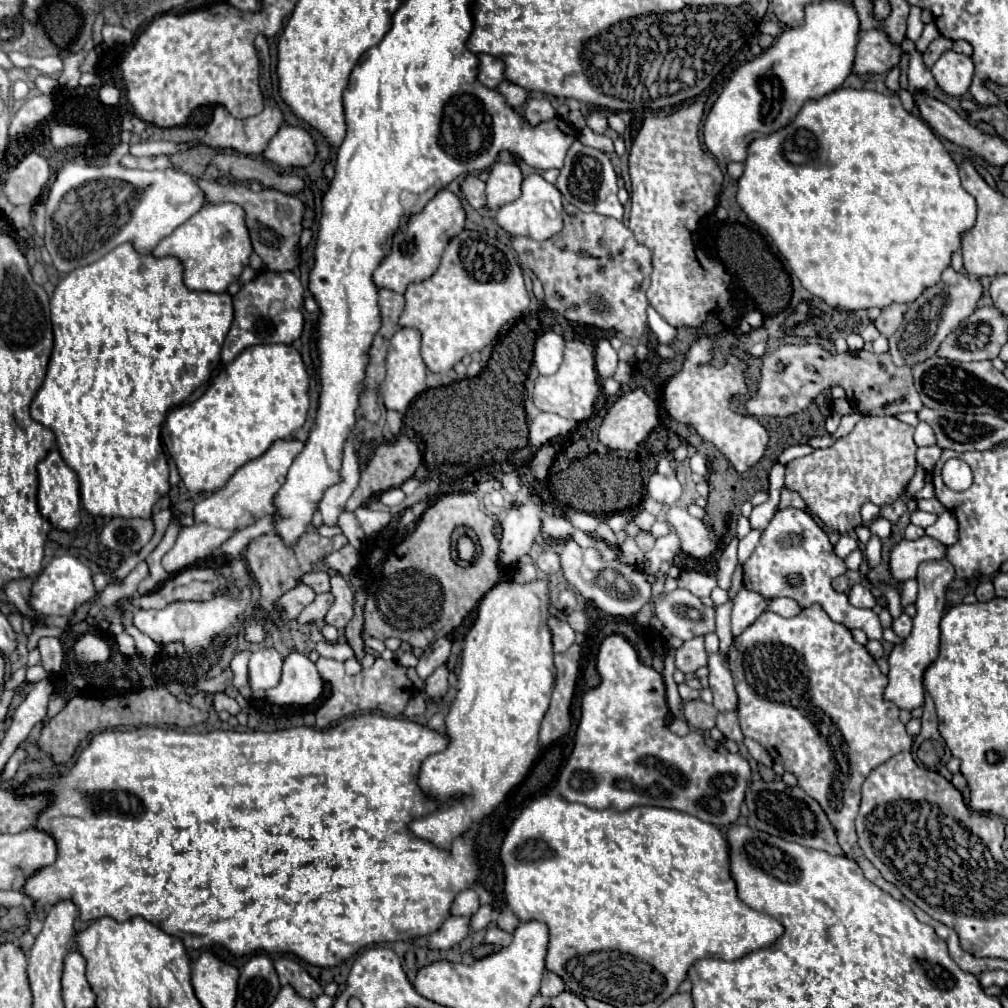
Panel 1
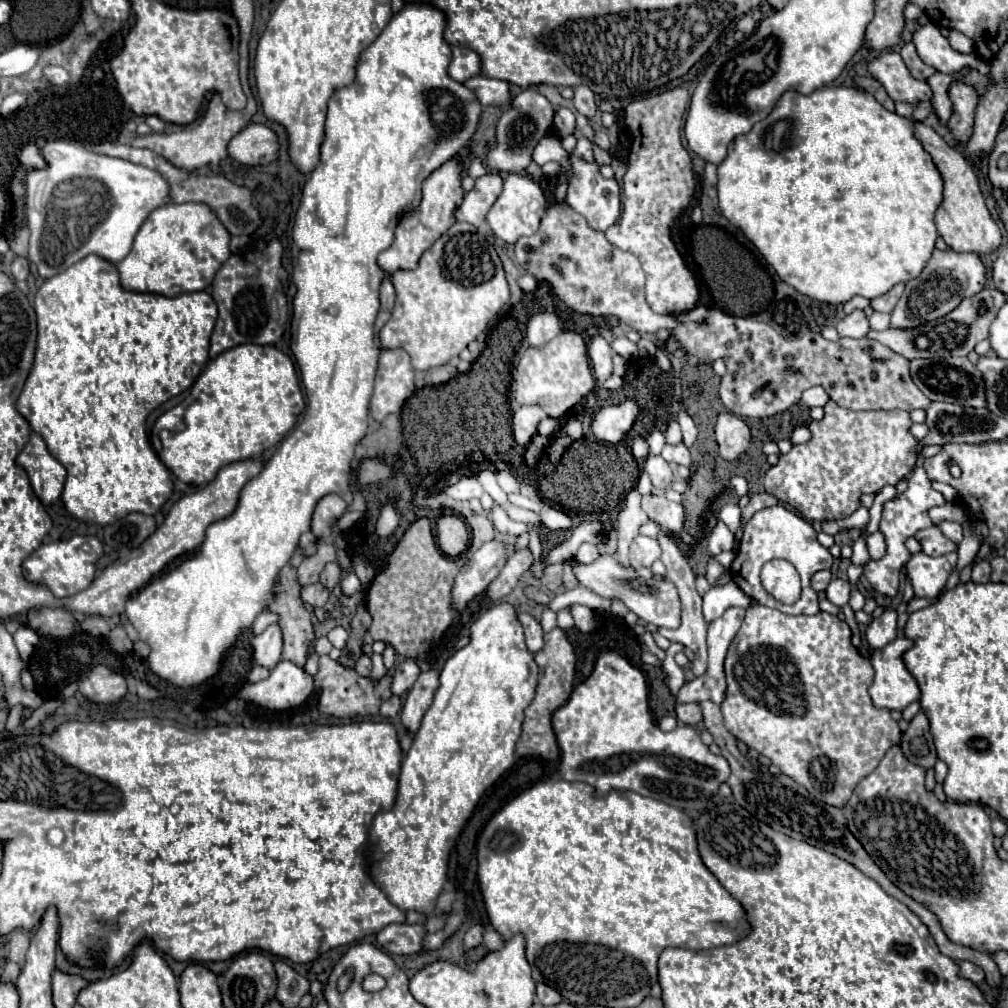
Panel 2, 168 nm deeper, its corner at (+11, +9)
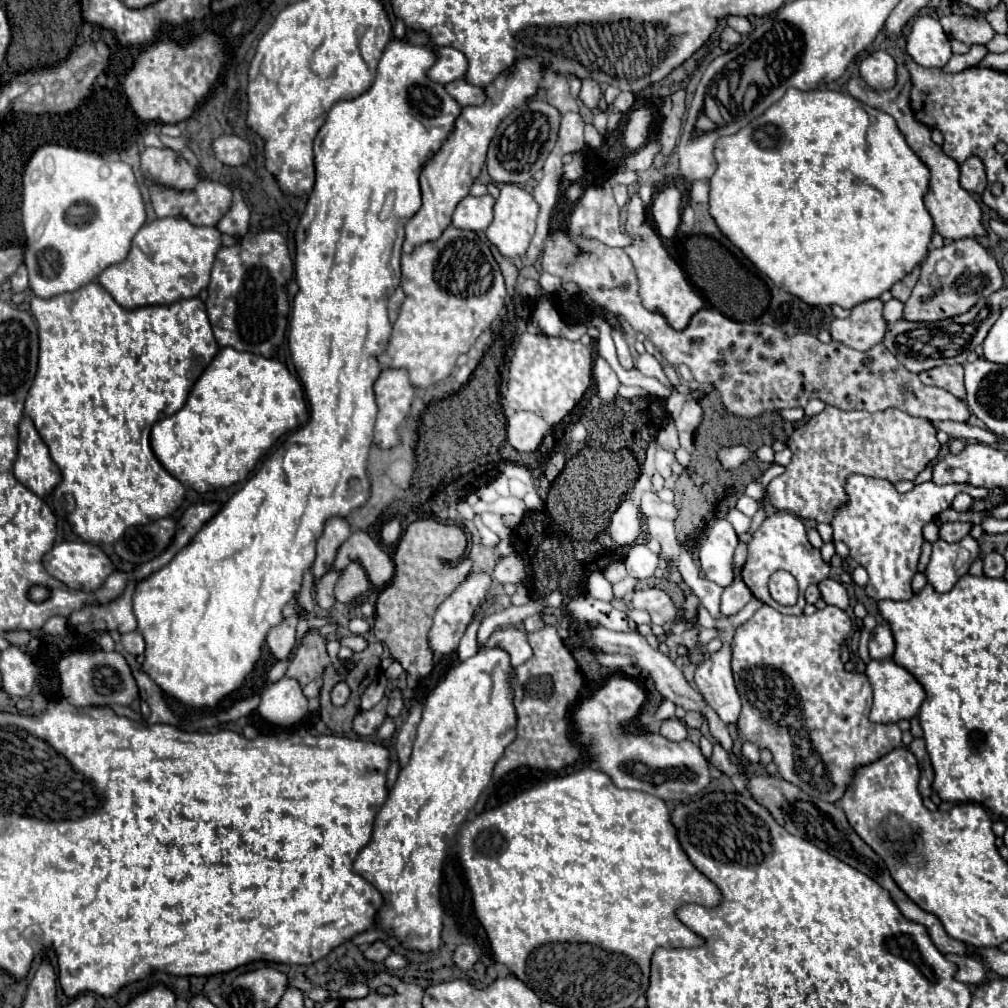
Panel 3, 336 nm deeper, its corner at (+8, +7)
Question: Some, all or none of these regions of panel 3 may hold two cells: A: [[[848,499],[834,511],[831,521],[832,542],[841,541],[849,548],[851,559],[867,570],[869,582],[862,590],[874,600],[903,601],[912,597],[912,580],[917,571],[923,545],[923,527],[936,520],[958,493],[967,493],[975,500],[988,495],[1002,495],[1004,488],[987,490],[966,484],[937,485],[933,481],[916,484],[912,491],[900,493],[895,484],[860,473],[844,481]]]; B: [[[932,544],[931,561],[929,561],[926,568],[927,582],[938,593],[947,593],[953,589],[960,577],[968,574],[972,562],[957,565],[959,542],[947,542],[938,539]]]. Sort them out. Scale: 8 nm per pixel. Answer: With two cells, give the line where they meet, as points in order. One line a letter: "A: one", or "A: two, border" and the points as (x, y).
A: one
B: one

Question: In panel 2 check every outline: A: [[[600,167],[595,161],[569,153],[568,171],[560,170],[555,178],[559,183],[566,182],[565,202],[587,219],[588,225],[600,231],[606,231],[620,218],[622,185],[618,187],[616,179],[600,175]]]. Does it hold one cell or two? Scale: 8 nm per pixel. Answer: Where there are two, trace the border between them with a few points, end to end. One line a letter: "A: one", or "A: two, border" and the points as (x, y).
A: one

